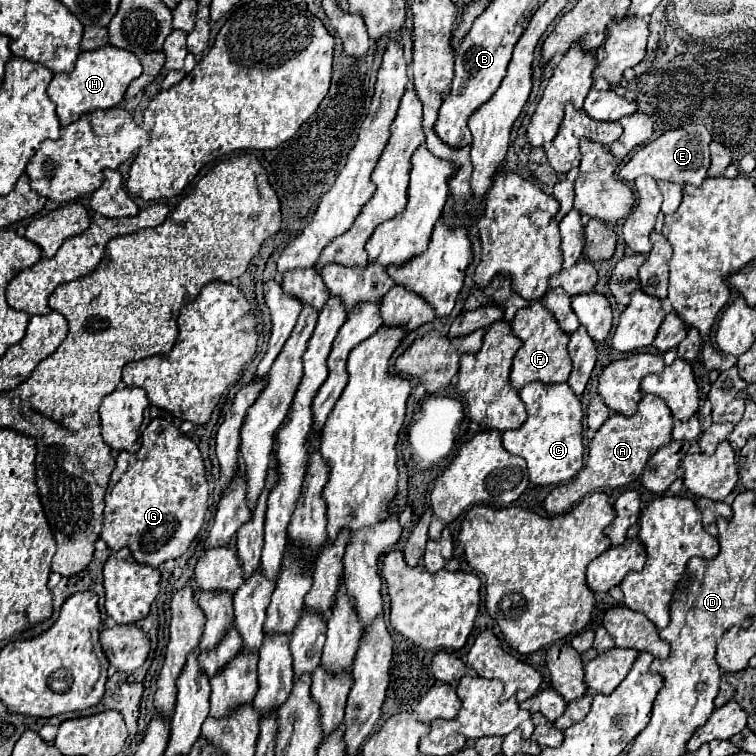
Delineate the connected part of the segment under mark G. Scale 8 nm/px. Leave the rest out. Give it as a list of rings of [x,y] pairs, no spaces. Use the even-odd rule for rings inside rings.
[[[155,418],[143,432],[141,448],[135,454],[121,452],[117,456],[117,464],[105,494],[101,538],[113,552],[121,548],[129,548],[139,564],[149,564],[157,568],[165,560],[179,558],[195,540],[195,536],[199,534],[205,522],[207,498],[209,498],[209,488],[207,488],[205,464],[197,444],[189,440],[185,434],[181,434],[181,430],[171,420]]]

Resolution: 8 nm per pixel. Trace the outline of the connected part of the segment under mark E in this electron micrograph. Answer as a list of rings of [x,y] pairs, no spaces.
[[[689,124],[689,126],[681,126],[677,130],[669,130],[669,132],[661,134],[657,140],[639,148],[631,156],[631,160],[627,164],[623,164],[623,168],[619,170],[619,178],[625,182],[635,182],[639,176],[647,174],[655,180],[669,180],[669,182],[677,182],[677,184],[699,186],[707,178],[707,170],[711,164],[709,142],[711,142],[711,134],[701,124]]]

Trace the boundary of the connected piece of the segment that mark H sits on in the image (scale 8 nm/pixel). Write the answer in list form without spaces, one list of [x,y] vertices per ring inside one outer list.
[[[105,46],[105,48],[91,50],[91,52],[81,52],[71,74],[53,76],[53,80],[47,88],[47,94],[57,106],[57,116],[59,116],[61,126],[67,126],[67,124],[79,120],[87,112],[109,110],[109,108],[117,106],[123,100],[125,90],[131,84],[131,80],[135,80],[141,72],[143,72],[143,68],[135,54],[115,48],[115,46]]]

